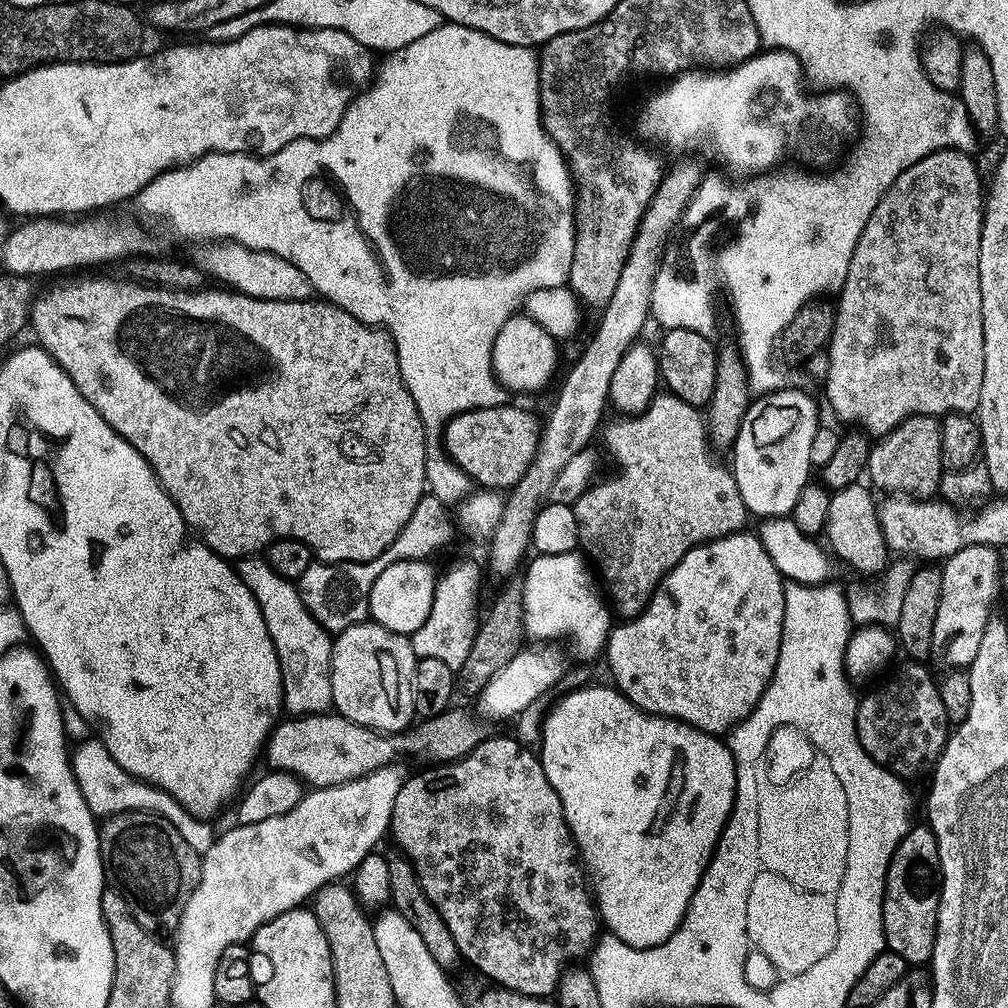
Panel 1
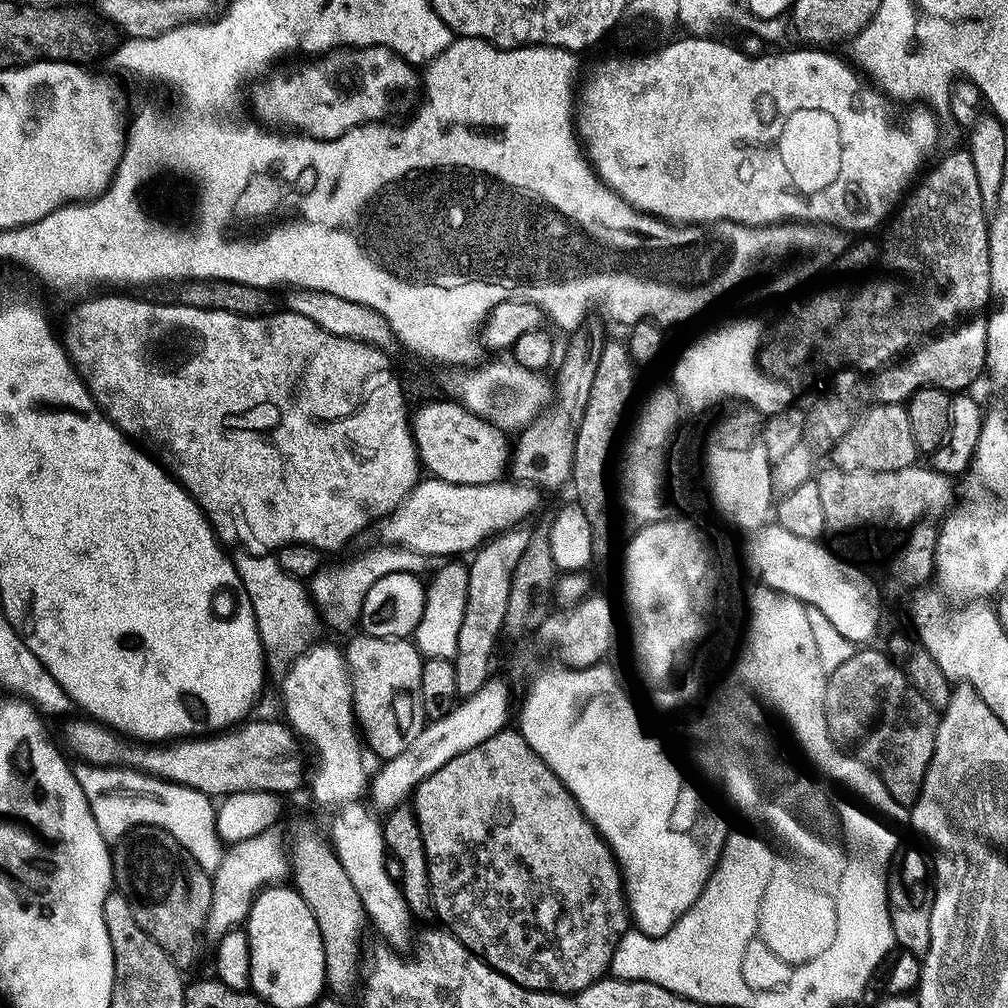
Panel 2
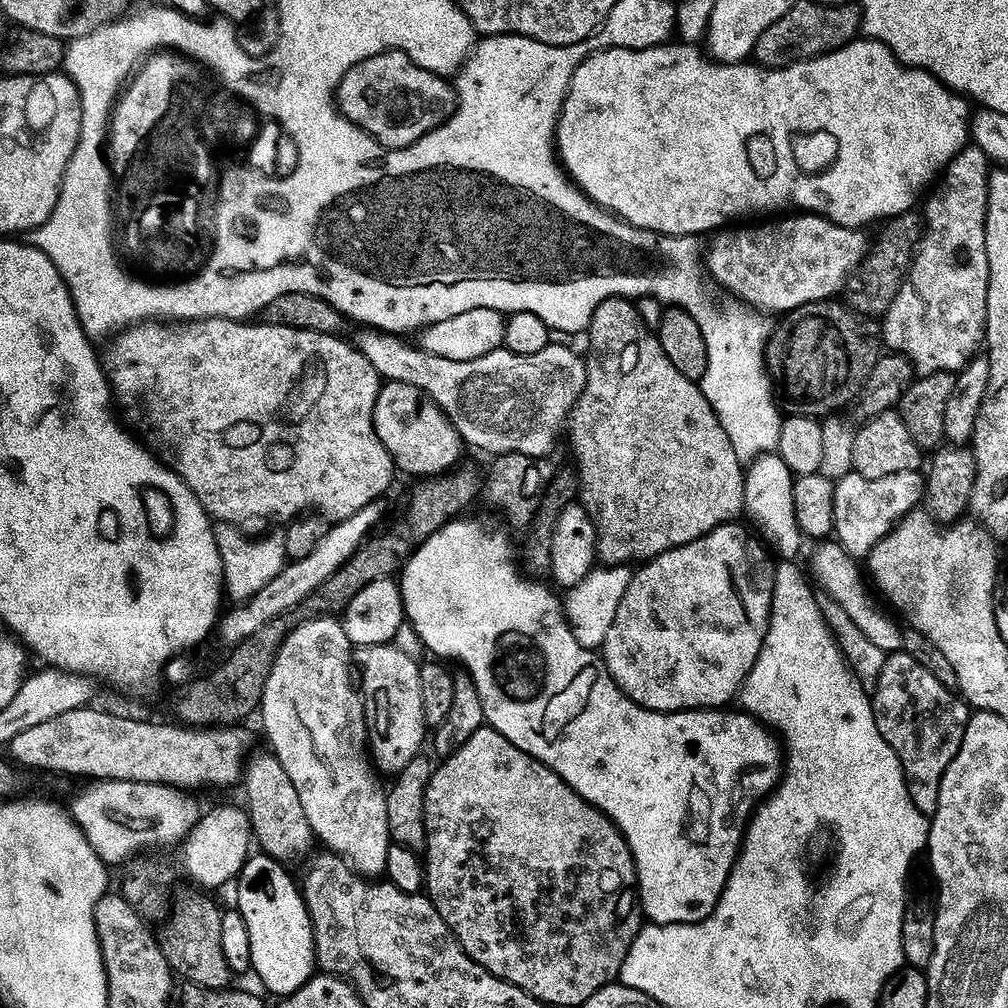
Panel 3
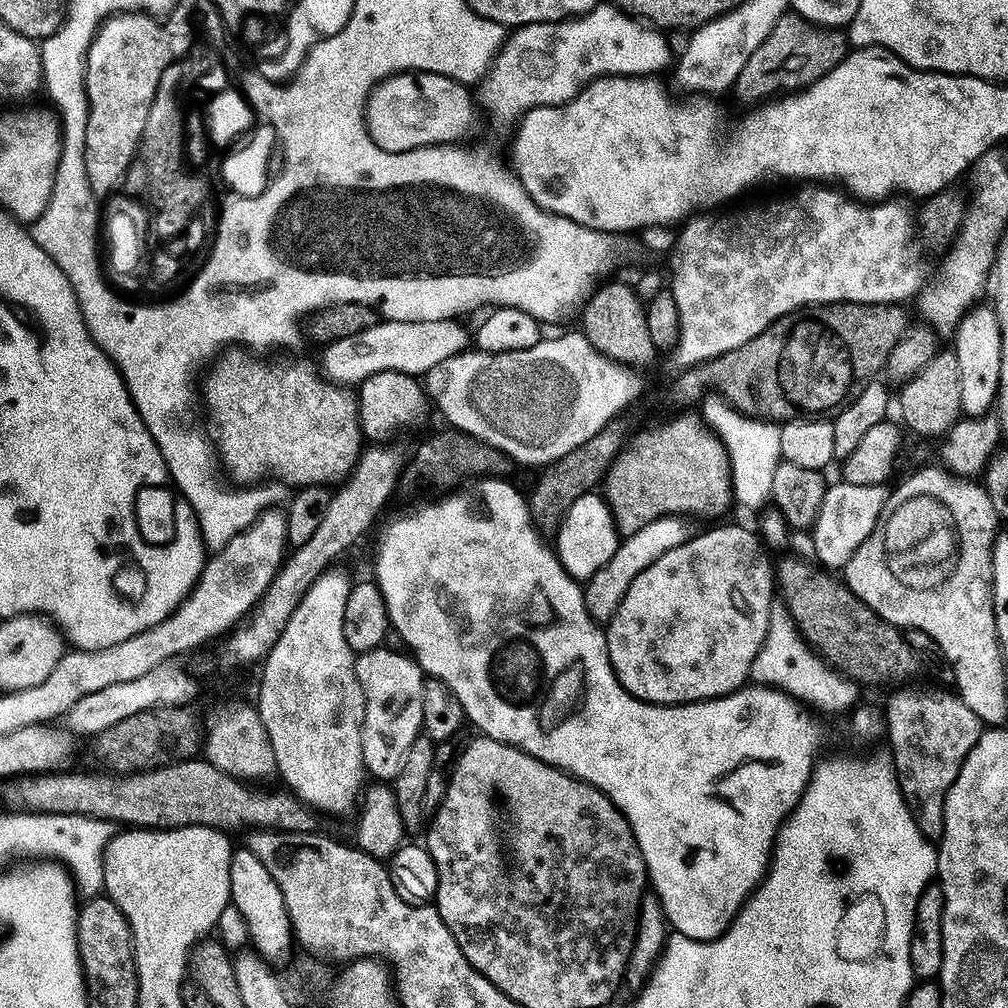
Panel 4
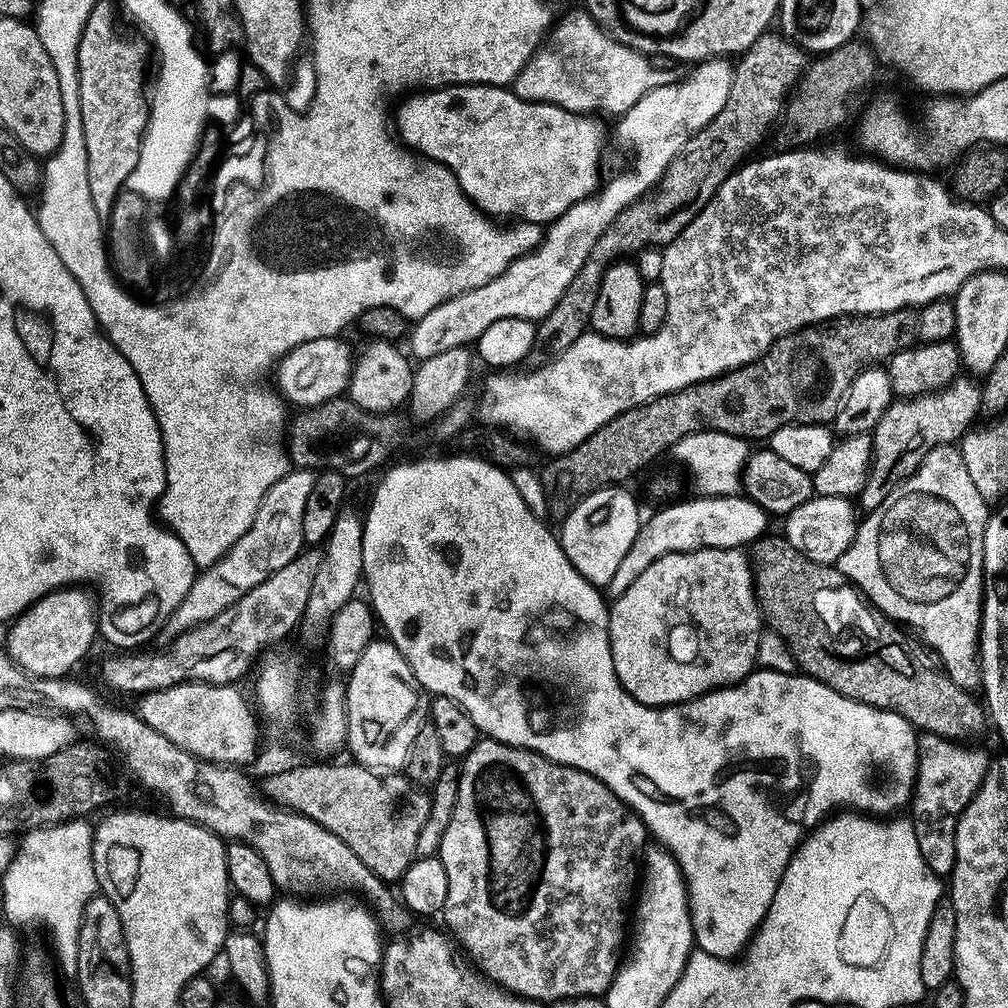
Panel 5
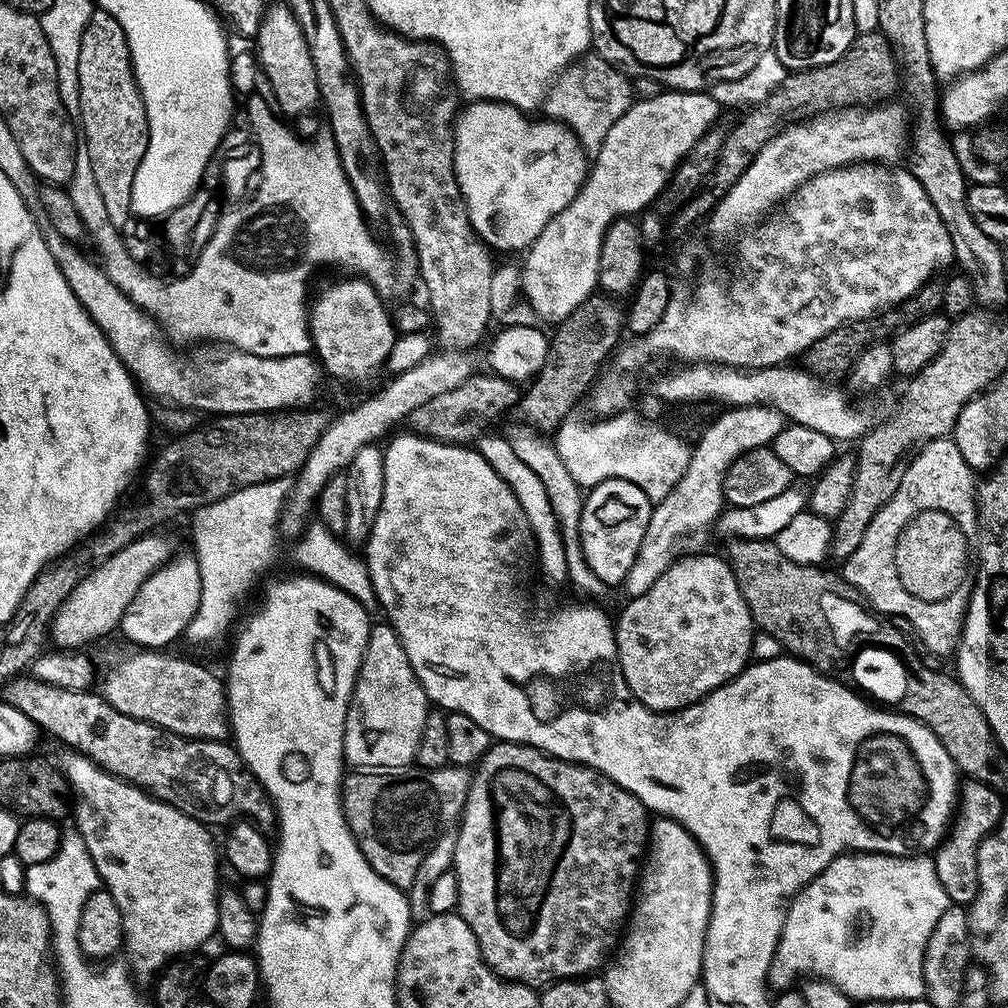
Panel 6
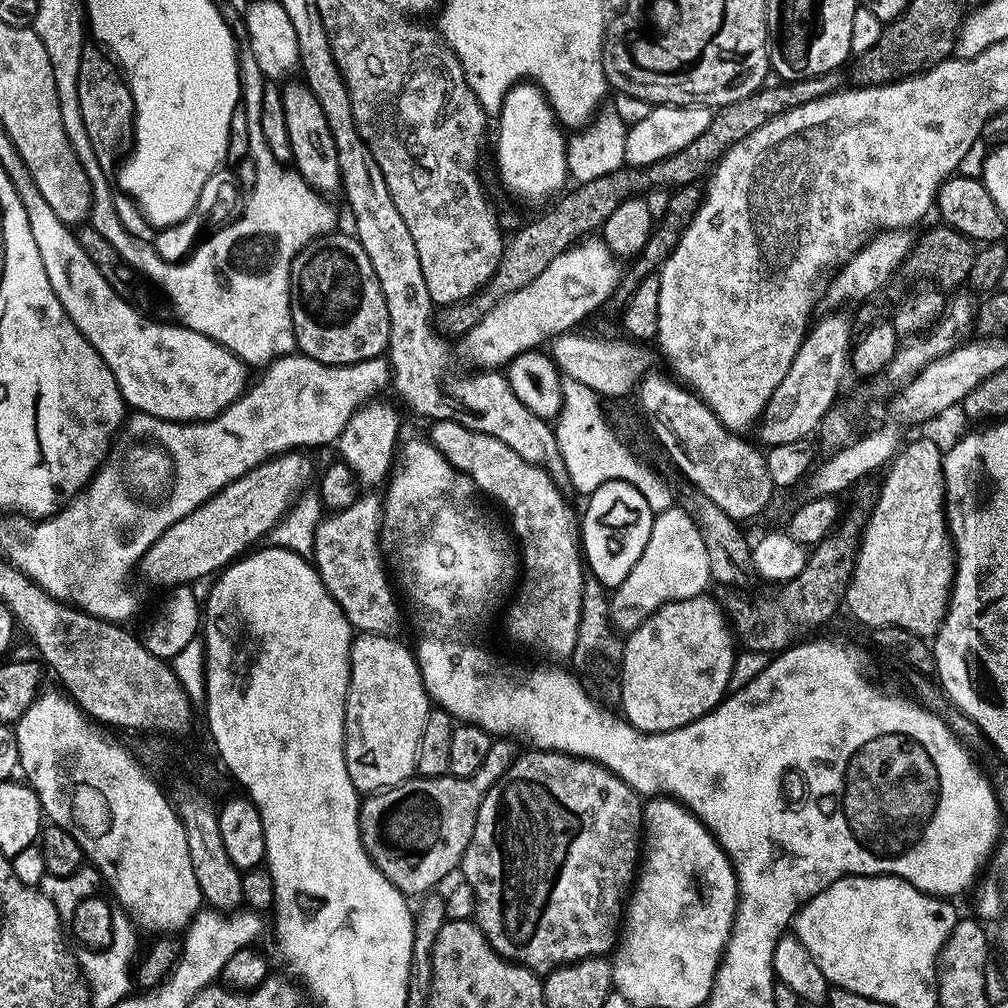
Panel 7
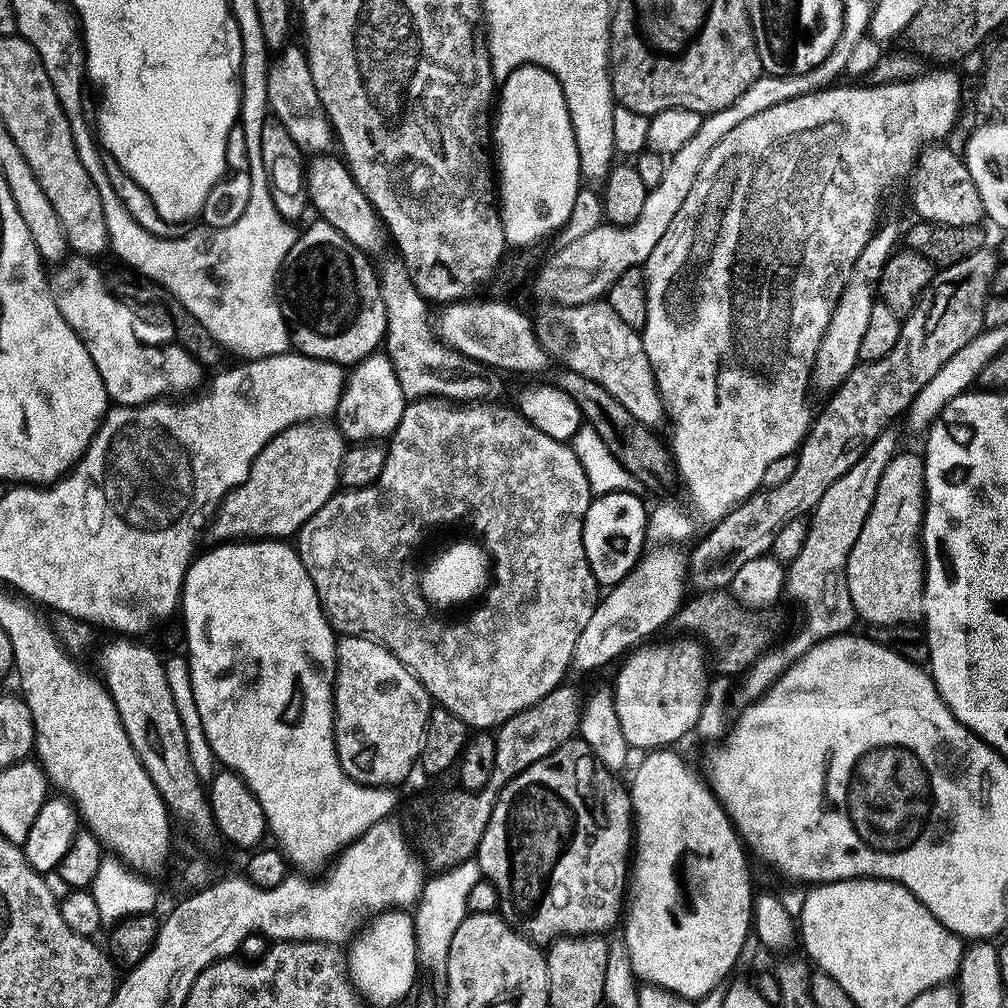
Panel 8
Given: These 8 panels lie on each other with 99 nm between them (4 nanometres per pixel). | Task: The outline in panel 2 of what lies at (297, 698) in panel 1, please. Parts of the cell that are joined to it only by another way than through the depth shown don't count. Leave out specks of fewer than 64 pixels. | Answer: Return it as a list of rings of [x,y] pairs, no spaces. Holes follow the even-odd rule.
[[[238,550],[232,557],[254,610],[259,638],[265,652],[265,665],[271,675],[273,672],[276,678],[283,677],[292,661],[307,651],[317,639],[320,619],[315,605],[305,583],[286,573],[275,555]]]

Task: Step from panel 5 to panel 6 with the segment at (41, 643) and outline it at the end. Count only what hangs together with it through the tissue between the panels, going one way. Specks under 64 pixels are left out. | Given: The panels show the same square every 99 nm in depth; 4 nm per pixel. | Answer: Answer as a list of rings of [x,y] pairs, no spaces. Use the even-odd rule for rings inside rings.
[[[160,534],[140,536],[118,554],[93,570],[89,576],[78,582],[78,586],[62,602],[50,623],[50,640],[60,650],[80,650],[83,644],[92,644],[103,636],[114,633],[120,627],[120,620],[126,614],[130,602],[138,594],[142,582],[150,578],[174,555],[172,544]]]

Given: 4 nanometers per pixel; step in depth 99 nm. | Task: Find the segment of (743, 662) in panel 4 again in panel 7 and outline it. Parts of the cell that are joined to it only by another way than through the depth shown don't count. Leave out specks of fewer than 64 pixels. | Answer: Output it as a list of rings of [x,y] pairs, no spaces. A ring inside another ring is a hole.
[[[699,594],[662,604],[637,628],[631,629],[627,636],[623,641],[624,657],[620,660],[618,708],[623,719],[638,730],[669,732],[674,728],[681,728],[700,716],[705,716],[729,691],[728,683],[734,677],[738,651],[736,652],[737,645],[734,643],[730,621],[719,599],[711,600],[708,594]]]

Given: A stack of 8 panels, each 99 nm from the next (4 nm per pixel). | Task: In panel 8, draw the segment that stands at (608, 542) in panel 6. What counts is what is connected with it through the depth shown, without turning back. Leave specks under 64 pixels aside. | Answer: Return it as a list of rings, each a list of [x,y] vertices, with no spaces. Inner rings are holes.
[[[615,491],[595,497],[592,505],[586,510],[584,545],[586,558],[590,562],[590,570],[597,584],[618,585],[632,573],[637,564],[641,563],[650,515],[649,509],[647,507],[644,509],[644,502],[634,493]]]

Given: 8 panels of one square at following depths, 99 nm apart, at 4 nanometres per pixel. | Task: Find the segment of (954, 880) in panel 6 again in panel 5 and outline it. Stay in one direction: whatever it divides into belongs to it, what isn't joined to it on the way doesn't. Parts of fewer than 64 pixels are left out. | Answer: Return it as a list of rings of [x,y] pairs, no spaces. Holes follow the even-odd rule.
[[[931,734],[921,735],[918,740],[916,786],[912,789],[910,819],[918,838],[918,850],[922,850],[926,866],[930,866],[932,873],[941,878],[952,875],[956,857],[956,823],[988,772],[990,756],[982,749],[972,747],[976,746],[965,746],[955,740]]]

